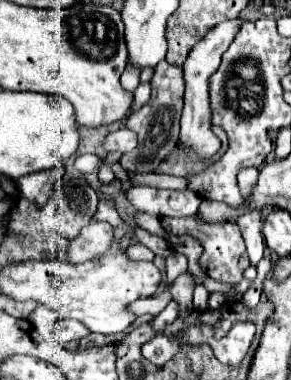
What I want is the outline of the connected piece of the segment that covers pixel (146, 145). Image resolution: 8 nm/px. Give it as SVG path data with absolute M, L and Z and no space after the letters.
M160 61L154 67L152 75L152 97L142 107L136 111L128 121L126 127L138 133L138 147L132 153L122 155L120 165L128 173L152 173L156 171L158 163L174 149L178 143L178 133L180 133L180 113L182 113L182 97L184 97L184 79L182 79L182 69L176 65L170 65L166 61Z

